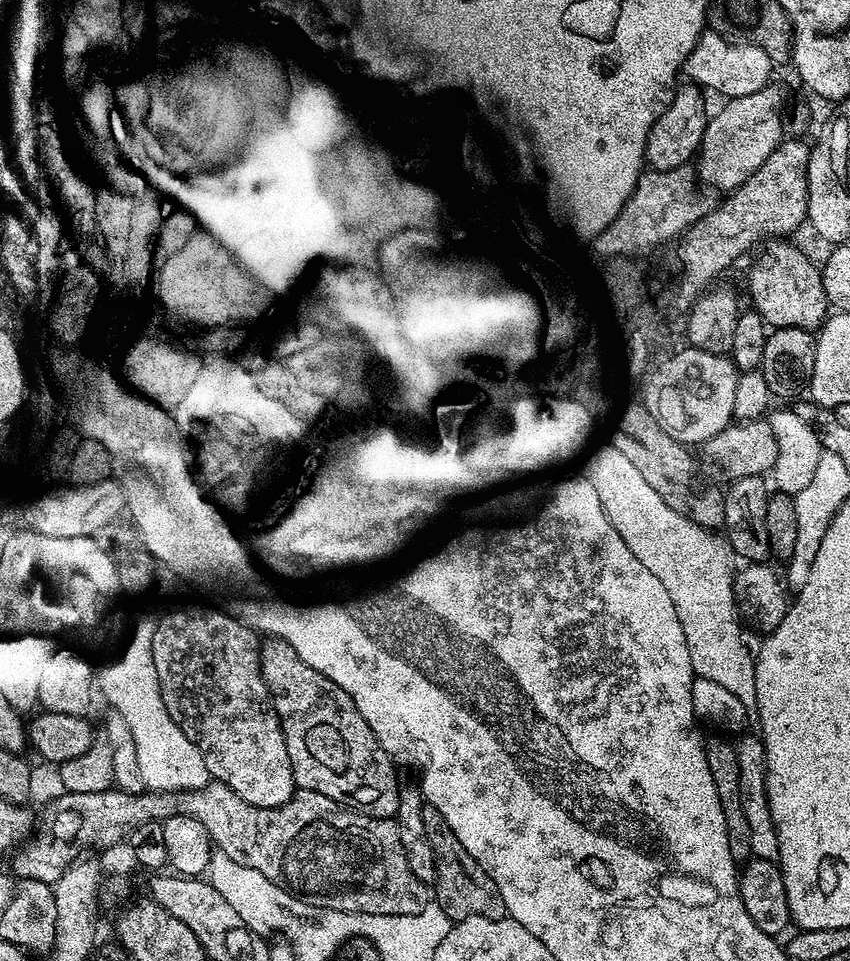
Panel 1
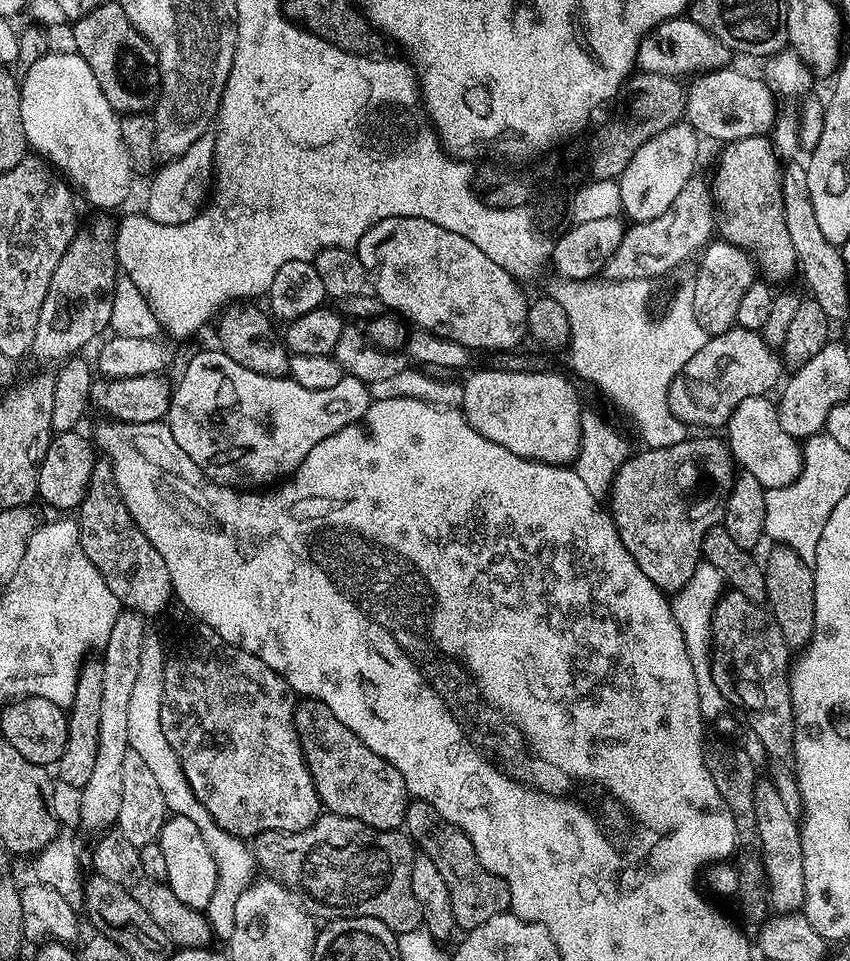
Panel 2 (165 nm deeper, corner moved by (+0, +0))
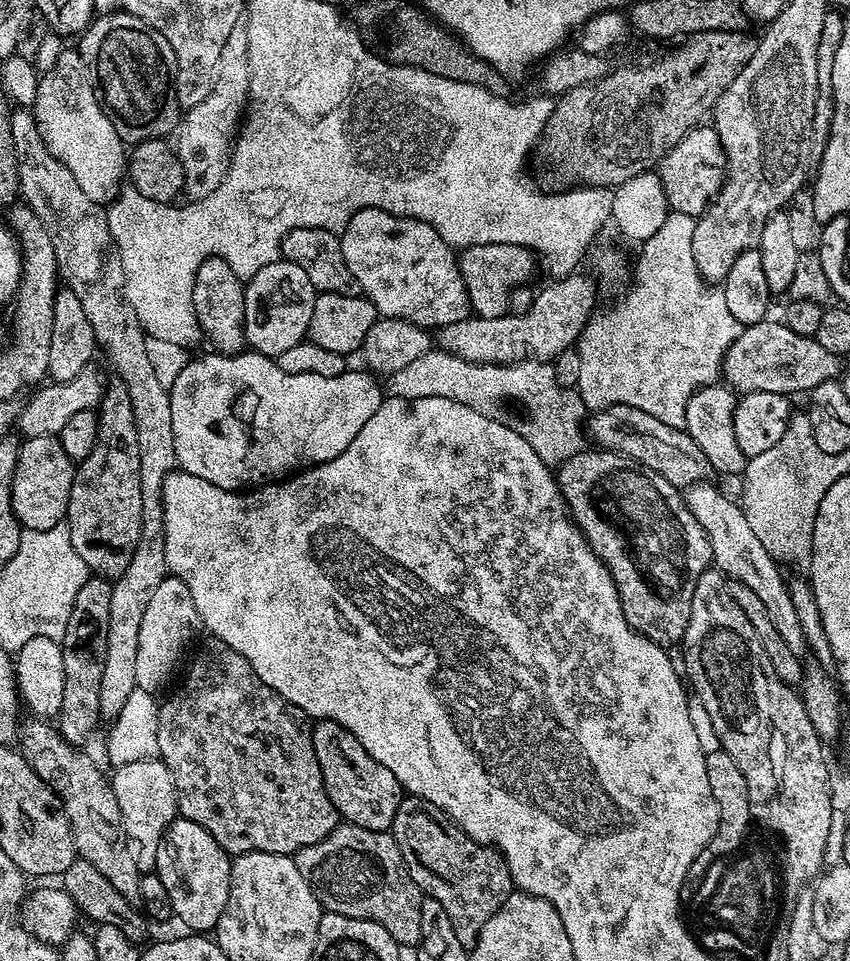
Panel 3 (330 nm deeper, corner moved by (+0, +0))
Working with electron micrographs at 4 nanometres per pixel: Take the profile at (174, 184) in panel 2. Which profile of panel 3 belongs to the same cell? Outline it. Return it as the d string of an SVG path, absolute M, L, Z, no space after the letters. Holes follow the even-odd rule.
M241 22L234 26L234 30L230 30L230 38L226 38L226 46L222 46L222 58L218 58L214 90L210 90L210 94L206 94L206 98L202 98L198 106L187 109L178 125L174 147L182 162L184 192L190 194L192 200L206 198L206 194L218 190L222 178L226 178L234 137L248 106L249 90L248 26Z

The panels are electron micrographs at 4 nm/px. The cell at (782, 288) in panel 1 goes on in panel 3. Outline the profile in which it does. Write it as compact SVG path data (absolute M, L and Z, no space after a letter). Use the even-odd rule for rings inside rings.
M715 127L691 128L664 155L658 165L658 175L662 182L662 190L666 190L669 209L692 217L702 215L712 199L720 193L720 187L724 185L725 164L722 142L718 138Z

